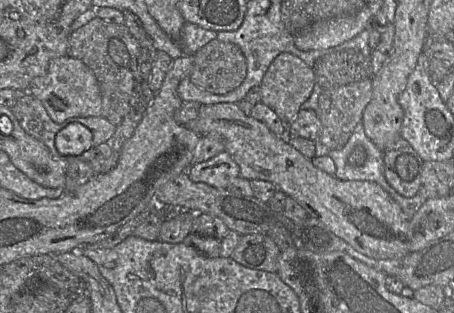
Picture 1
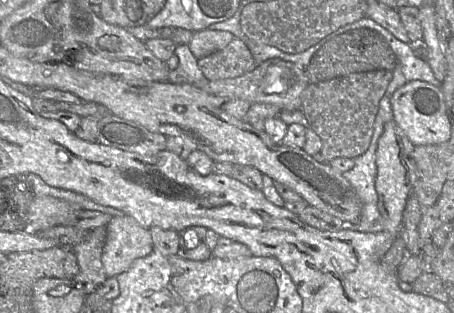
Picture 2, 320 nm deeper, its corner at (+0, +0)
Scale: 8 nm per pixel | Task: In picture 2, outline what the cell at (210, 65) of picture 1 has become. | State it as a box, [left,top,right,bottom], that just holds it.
[197,37,256,81]

